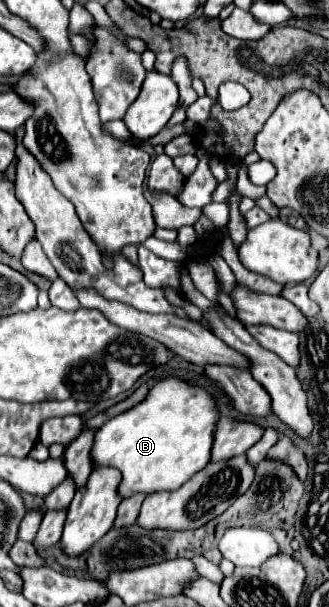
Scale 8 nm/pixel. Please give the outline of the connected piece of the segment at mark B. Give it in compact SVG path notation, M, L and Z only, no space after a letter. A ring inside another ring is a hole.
M175 377L161 379L145 401L109 419L95 433L91 449L93 467L107 465L123 471L117 489L121 499L135 493L151 495L155 491L175 491L209 463L215 423L217 407L205 389L191 387Z

